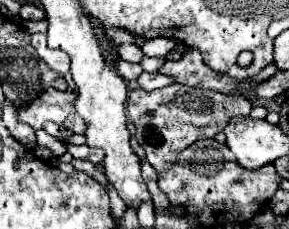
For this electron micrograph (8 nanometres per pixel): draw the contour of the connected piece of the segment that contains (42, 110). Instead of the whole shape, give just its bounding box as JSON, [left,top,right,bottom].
[18,88,74,130]

